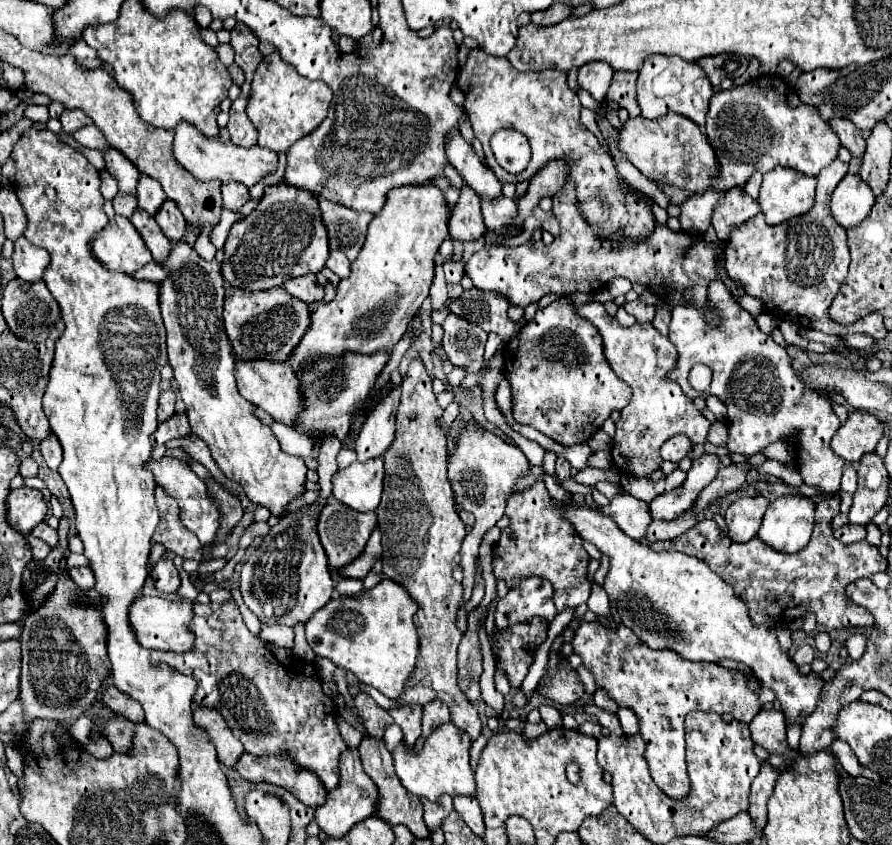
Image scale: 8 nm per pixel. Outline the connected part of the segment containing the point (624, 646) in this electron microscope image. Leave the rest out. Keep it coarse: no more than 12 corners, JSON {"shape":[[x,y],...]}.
{"shape":[[582,623],[574,653],[640,721],[652,779],[690,791],[684,717],[748,723],[740,669],[654,651],[632,629]]}

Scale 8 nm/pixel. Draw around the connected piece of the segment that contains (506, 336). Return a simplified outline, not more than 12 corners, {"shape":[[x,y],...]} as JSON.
{"shape":[[480,289],[464,291],[450,311],[498,333],[504,343],[520,323],[508,317],[510,301]]}

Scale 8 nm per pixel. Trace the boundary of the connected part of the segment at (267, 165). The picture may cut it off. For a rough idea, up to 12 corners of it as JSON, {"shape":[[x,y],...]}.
{"shape":[[174,127],[174,157],[196,179],[246,187],[274,173],[278,157]]}

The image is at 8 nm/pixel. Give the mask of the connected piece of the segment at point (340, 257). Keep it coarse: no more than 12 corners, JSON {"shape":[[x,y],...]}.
{"shape":[[330,251],[326,267],[342,279],[350,277],[350,261],[344,253]]}

